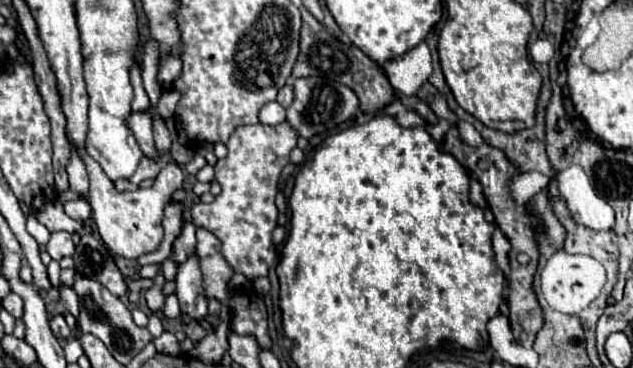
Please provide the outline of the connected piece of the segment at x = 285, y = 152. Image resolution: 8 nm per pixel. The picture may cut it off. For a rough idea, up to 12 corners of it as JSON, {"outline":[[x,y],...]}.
{"outline":[[291,123],[237,127],[221,195],[193,223],[235,273],[267,277]]}

